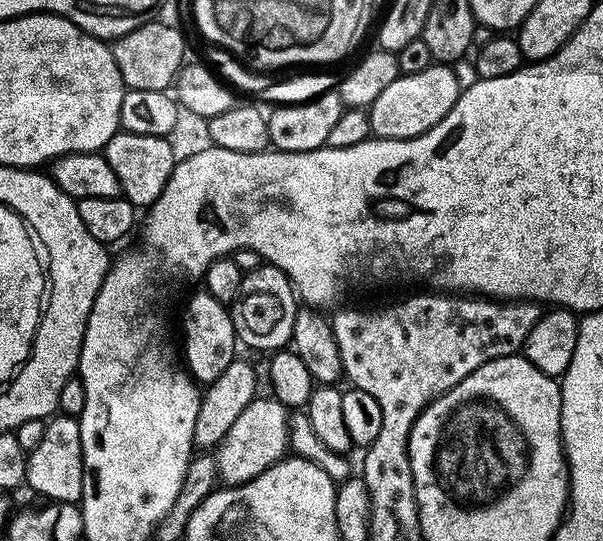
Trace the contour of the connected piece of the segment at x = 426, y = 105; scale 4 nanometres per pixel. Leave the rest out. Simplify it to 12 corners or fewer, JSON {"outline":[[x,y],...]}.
{"outline":[[452,66],[400,76],[370,109],[373,137],[413,140],[460,101]]}

